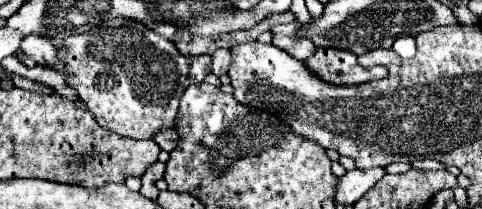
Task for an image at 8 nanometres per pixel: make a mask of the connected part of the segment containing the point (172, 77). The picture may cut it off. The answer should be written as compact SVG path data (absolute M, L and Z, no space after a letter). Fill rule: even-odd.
M131 18L107 20L97 28L91 28L85 34L73 34L63 40L63 46L57 50L57 58L65 62L61 72L67 74L67 86L75 88L87 108L93 112L99 126L127 138L151 140L159 130L175 128L179 100L187 86L203 84L205 76L211 72L211 56L183 56L175 44L153 30L147 30L141 22Z

